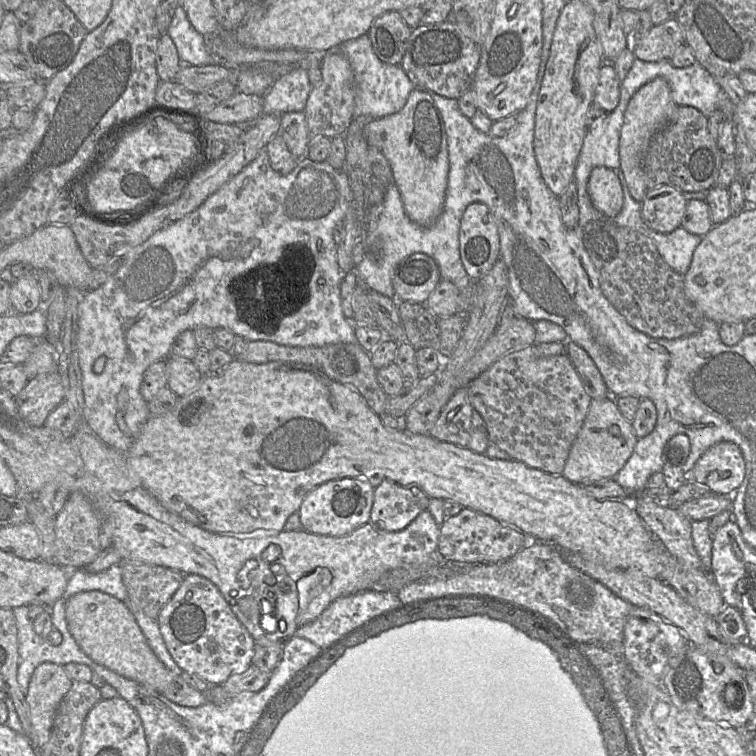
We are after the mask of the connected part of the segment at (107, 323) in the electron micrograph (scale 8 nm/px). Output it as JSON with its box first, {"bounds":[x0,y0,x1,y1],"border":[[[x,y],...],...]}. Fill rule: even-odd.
{"bounds":[77,148,357,453],"border":[[[264,148],[250,164],[222,186],[198,209],[156,232],[144,243],[124,255],[119,269],[98,289],[85,292],[82,301],[78,304],[77,351],[82,374],[83,422],[86,428],[107,445],[122,453],[128,452],[151,416],[148,402],[143,399],[140,393],[144,372],[151,364],[166,360],[170,356],[174,340],[185,330],[224,328],[236,336],[245,337],[250,341],[269,341],[294,347],[322,347],[336,343],[357,343],[355,326],[344,316],[342,310],[340,285],[344,273],[338,265],[338,245],[333,238],[333,229],[343,219],[350,201],[351,187],[348,176],[343,170],[334,169],[327,161],[315,162],[306,155],[304,159],[298,159],[298,164],[292,172],[281,175],[272,169],[268,152]],[[101,357],[105,358],[104,370],[102,373],[95,373],[93,365]]]}

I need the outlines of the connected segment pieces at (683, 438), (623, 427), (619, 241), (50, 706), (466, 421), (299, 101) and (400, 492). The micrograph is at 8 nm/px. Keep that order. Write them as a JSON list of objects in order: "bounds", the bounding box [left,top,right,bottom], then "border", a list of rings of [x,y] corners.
[{"bounds":[663,434,690,491],"border":[[[686,434],[674,435],[663,451],[663,470],[666,487],[677,491],[687,482],[687,474],[683,472],[684,464],[690,452],[690,441]]]},{"bounds":[562,397,638,485],"border":[[[614,397],[591,401],[583,425],[570,448],[562,475],[578,485],[612,479],[633,453],[638,437],[632,423],[621,414]]]},{"bounds":[583,221,705,339],"border":[[[590,221],[583,228],[583,245],[593,262],[596,270],[599,273],[600,287],[607,298],[607,300],[614,306],[614,308],[626,319],[629,325],[631,325],[636,330],[645,333],[646,335],[653,338],[663,338],[663,339],[677,339],[689,335],[698,333],[703,325],[705,316],[702,311],[686,296],[684,287],[684,276],[675,272],[661,257],[655,243],[646,235],[641,234],[635,230],[625,227],[618,227],[614,225],[611,221],[600,222],[600,221]]]},{"bounds":[26,662,72,751],"border":[[[52,662],[40,664],[32,675],[26,700],[32,725],[31,742],[39,751],[51,736],[56,710],[72,682],[64,666]]]},{"bounds":[428,387,474,447],"border":[[[467,387],[460,388],[443,408],[428,435],[442,442],[467,447],[474,430],[473,412]]]},{"bounds":[263,67,313,115],"border":[[[294,67],[276,79],[263,97],[264,115],[283,115],[286,112],[304,111],[313,86],[308,70]]]},{"bounds":[370,479,430,532],"border":[[[384,479],[374,489],[374,501],[370,523],[388,532],[405,529],[417,516],[427,510],[430,497],[417,486],[402,486],[392,480]]]}]

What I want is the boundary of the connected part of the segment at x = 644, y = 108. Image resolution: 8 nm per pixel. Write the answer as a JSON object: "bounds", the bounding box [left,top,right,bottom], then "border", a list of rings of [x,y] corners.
{"bounds":[619,76,678,202],"border":[[[659,76],[634,93],[624,112],[624,122],[619,140],[620,169],[623,171],[631,196],[638,202],[644,200],[648,191],[642,167],[646,148],[652,136],[672,121],[677,108],[678,105],[672,98],[668,81]]]}

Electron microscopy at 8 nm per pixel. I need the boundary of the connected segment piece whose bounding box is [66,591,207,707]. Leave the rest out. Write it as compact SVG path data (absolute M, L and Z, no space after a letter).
M101 591L80 592L67 601L66 619L72 637L94 662L155 690L181 706L199 707L207 702L205 693L187 684L181 675L170 671L156 656L124 602Z

